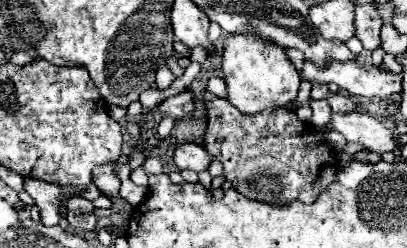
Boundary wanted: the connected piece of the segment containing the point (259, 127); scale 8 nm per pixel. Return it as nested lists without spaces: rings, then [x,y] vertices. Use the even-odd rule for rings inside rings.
[[[204,94],[204,104],[208,110],[208,130],[204,136],[204,148],[222,162],[224,176],[232,184],[236,192],[248,196],[250,200],[260,200],[266,204],[290,204],[292,200],[300,200],[312,204],[316,196],[324,188],[336,182],[336,172],[340,170],[340,160],[336,158],[334,148],[326,140],[316,140],[316,128],[310,122],[302,122],[292,110],[288,108],[266,108],[256,116],[244,116],[238,108],[232,108],[228,100],[216,98],[214,94]]]

